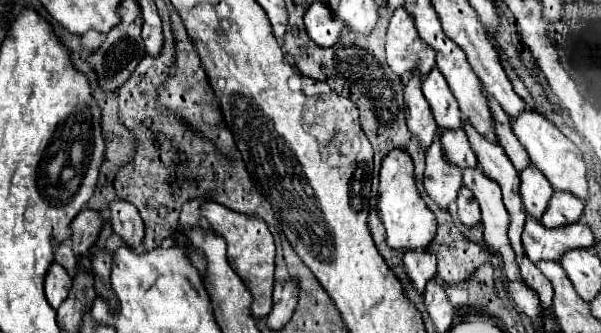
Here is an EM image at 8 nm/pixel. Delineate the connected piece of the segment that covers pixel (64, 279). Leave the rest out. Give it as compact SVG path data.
M53 263L47 269L45 295L47 295L47 301L53 309L59 309L59 305L67 299L71 285L73 285L73 279L69 277L69 273L59 263Z

